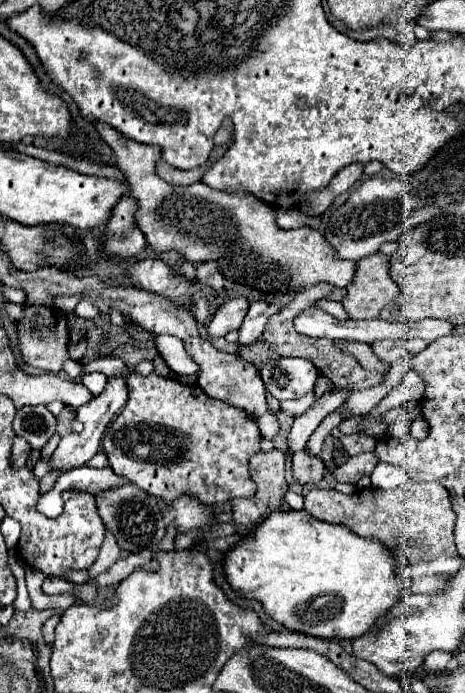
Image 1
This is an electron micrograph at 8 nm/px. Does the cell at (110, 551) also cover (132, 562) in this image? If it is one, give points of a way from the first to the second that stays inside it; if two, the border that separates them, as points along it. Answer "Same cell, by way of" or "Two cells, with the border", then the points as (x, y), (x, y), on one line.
Two cells, with the border (95, 583), (95, 579), (100, 574), (106, 572), (106, 570), (109, 570), (123, 555)

